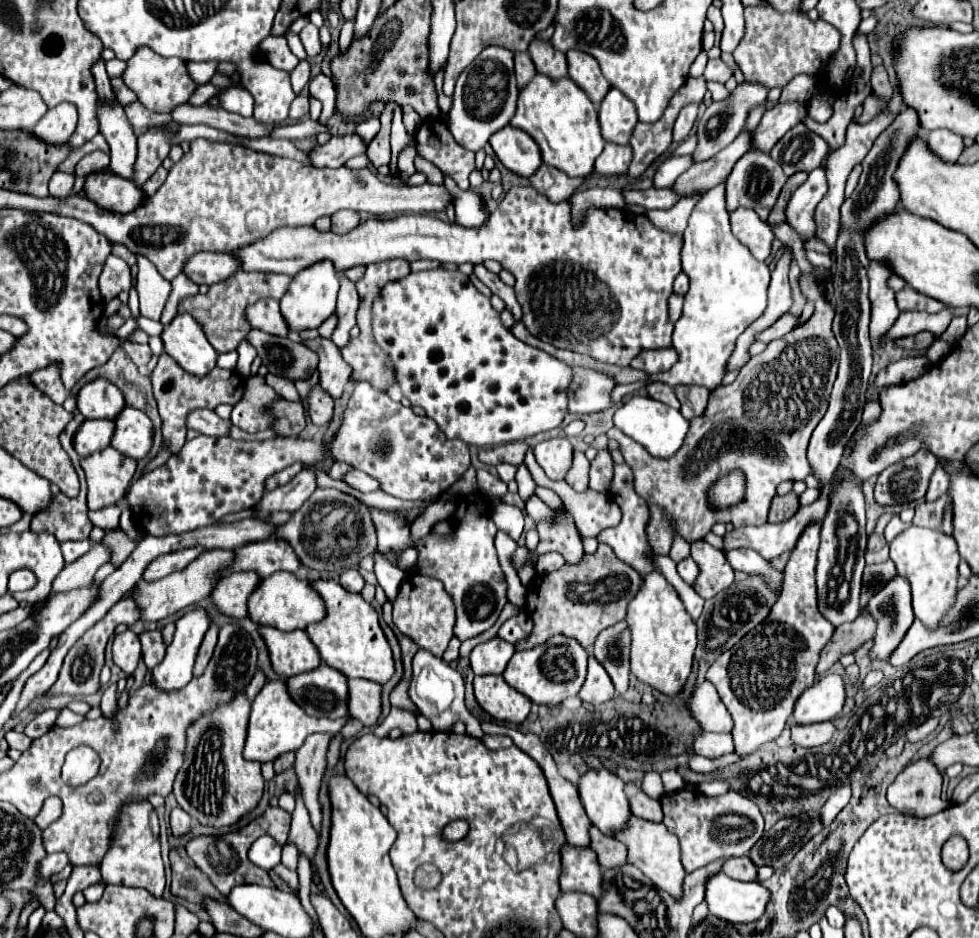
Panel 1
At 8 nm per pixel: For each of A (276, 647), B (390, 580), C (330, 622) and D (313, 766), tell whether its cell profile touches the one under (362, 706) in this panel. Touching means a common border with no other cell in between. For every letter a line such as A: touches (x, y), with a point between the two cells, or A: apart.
A: apart
B: apart
C: touches (367, 679)
D: apart

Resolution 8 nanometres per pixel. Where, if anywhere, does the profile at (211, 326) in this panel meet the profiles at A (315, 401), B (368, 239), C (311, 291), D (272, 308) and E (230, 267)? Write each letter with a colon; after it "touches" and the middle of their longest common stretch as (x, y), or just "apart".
A: apart
B: touches (266, 272)
C: touches (287, 288)
D: touches (253, 304)
E: touches (225, 278)

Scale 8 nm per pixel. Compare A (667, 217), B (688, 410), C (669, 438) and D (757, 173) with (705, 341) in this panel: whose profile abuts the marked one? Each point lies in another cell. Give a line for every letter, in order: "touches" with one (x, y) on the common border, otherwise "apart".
A: touches (690, 214)
B: touches (693, 383)
C: touches (628, 397)
D: touches (726, 197)

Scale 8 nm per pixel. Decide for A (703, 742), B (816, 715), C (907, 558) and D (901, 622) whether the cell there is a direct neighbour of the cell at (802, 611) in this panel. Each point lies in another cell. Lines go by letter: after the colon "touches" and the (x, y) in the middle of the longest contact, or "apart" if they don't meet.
A: touches (733, 742)
B: touches (799, 696)
C: apart
D: apart

